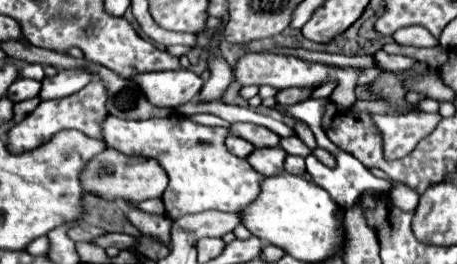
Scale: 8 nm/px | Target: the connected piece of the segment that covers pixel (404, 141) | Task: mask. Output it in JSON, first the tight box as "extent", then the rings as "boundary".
{"extent":[372,111,441,161],"boundary":[[[411,111],[407,115],[382,116],[372,115],[372,119],[383,136],[385,159],[392,161],[409,155],[415,145],[435,129],[441,121],[439,113]]]}

